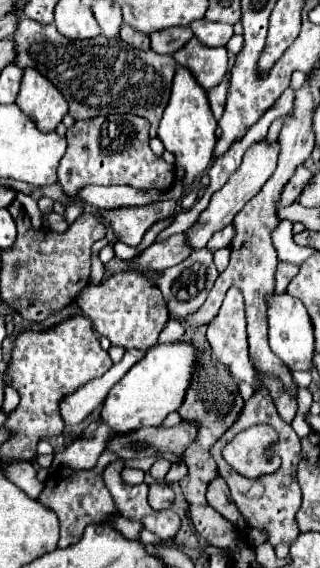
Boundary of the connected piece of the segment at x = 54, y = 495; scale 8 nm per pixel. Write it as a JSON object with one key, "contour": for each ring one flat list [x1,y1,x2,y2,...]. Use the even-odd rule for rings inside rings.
{"contour":[[104,451,104,455,98,459,98,465,92,471,68,471,68,469,58,469,54,471,46,485,44,491,40,493,38,501,52,509,58,515,60,521,60,541,58,547,70,547,74,543,80,541,86,525,90,523,110,523,112,515,118,515,118,509,114,505,114,499,110,495,110,491,106,489,104,481,102,481,102,473,104,469,114,463,118,459,118,455,114,455,112,451]]}

